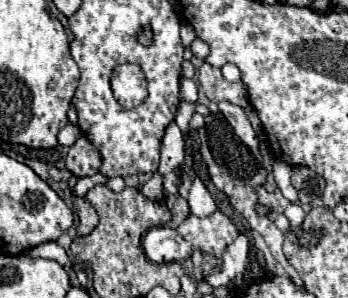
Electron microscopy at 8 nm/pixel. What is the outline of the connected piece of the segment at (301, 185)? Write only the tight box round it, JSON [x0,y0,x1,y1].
[292,166,324,206]

